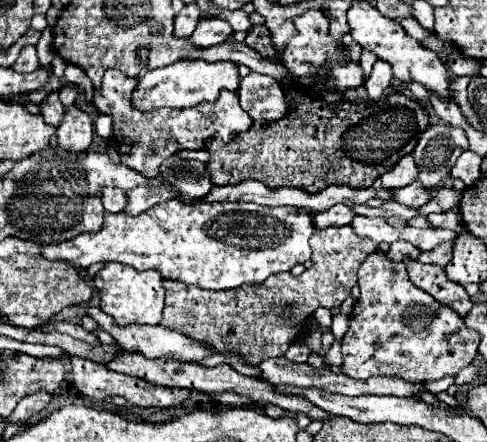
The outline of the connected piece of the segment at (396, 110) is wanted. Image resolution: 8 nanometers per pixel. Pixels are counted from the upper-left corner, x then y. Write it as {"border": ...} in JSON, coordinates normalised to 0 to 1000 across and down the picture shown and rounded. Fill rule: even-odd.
{"border":[[[589,206],[598,233],[606,233],[606,251],[589,260],[589,269],[573,269],[565,278],[520,278],[511,296],[474,305],[470,319],[454,324],[450,310],[433,310],[421,319],[421,342],[429,346],[425,391],[433,414],[441,419],[483,419],[495,410],[536,410],[548,423],[610,423],[626,428],[630,437],[655,437],[663,423],[676,419],[717,419],[717,423],[762,423],[766,410],[807,378],[807,369],[840,351],[852,333],[852,319],[881,283],[881,260],[864,242],[860,229],[840,224],[832,215],[799,215],[778,233],[745,238],[725,229],[663,229],[655,219],[634,219],[618,206]],[[729,287],[729,314],[708,314],[708,301]]]}

